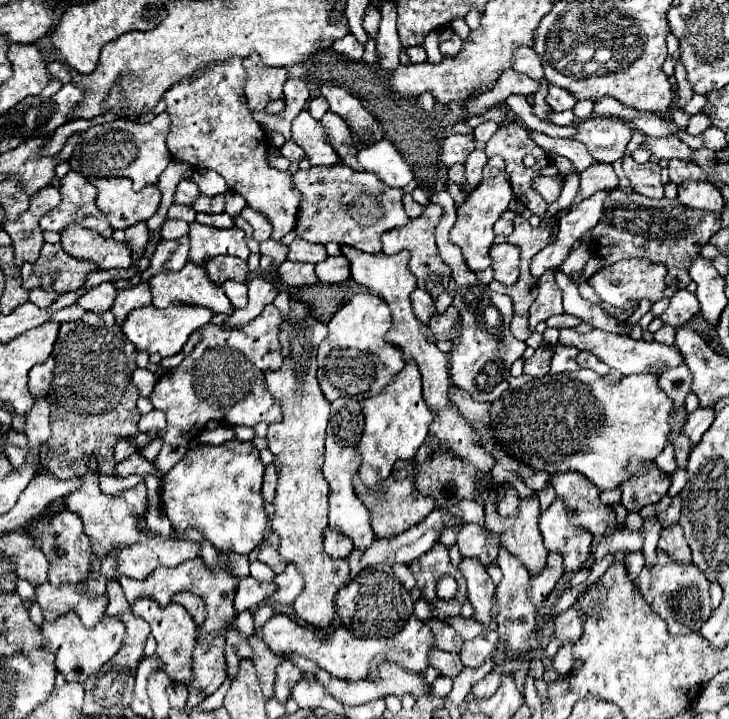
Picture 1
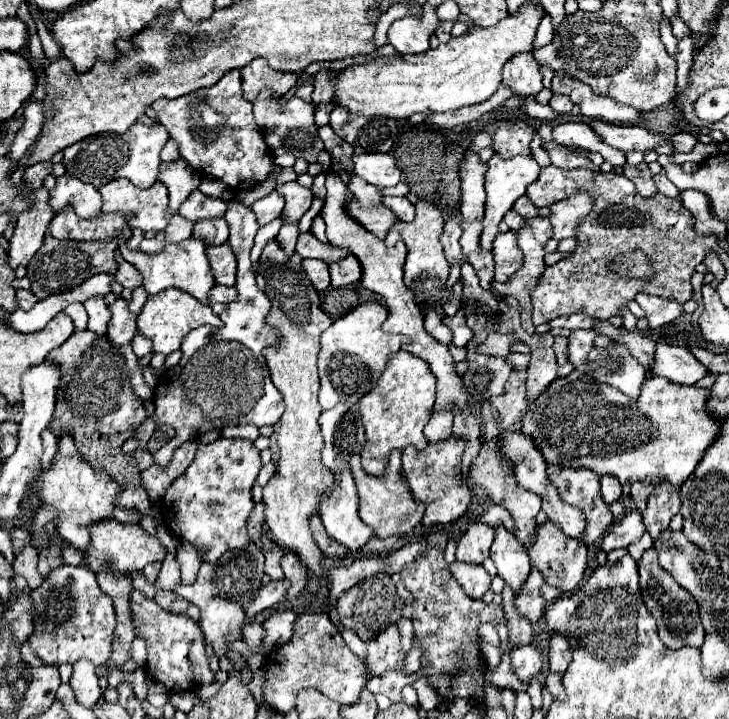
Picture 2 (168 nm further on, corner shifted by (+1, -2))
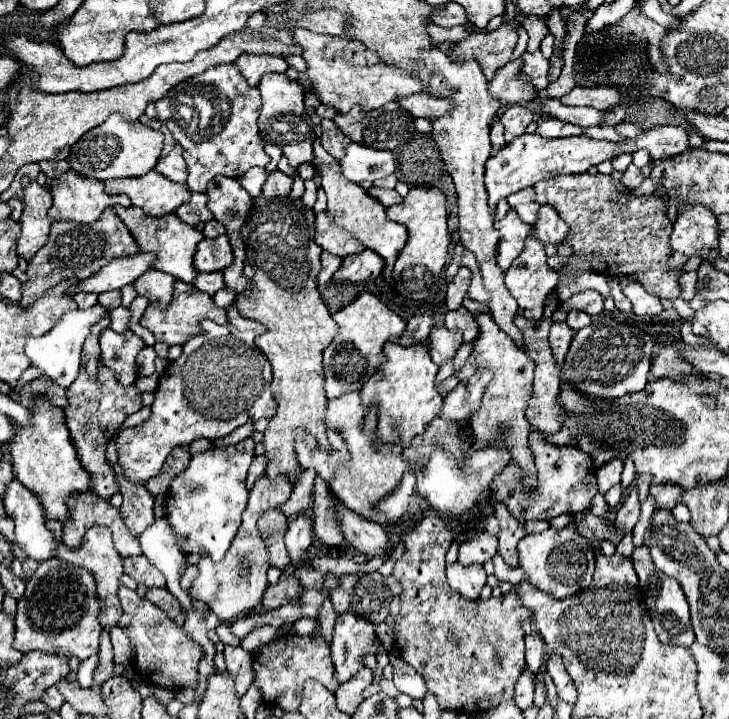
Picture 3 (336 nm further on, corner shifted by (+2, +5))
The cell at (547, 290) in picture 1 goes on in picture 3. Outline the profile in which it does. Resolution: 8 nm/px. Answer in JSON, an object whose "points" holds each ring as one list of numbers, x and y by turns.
{"points":[[569,174,553,176,535,186,539,204,553,204,569,224,563,244,571,246,567,266,559,272,559,284,575,280,583,272,601,272,609,278,635,276,639,284,657,298,679,298,681,276,687,256,671,250,671,220,663,212,667,196,635,196,611,174]]}

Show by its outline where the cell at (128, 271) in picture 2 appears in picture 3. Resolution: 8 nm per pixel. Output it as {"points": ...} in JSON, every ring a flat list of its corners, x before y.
{"points":[[147,272,147,274,141,274,139,280,133,282,133,286,137,294,145,296,149,302,159,302,165,308,173,294,173,282,175,278,171,278,171,274]]}

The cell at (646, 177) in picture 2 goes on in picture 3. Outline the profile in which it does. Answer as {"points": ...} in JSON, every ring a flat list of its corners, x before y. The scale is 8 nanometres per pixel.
{"points":[[631,164,627,170,625,170,625,174,623,174,623,178,621,178,621,182,629,188,629,190,635,190,635,188,639,188,641,186,641,182,643,182,643,172,635,166,635,164]]}

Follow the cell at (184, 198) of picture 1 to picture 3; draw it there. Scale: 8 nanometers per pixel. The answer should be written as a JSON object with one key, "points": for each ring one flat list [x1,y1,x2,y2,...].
{"points":[[175,144,175,148,173,148,167,156,159,158,159,162,155,164,155,170,157,170,159,174,163,174,165,178,173,180,173,182,185,184,185,180,187,180,187,164,185,164,185,160,183,160,183,150,181,150,181,146]]}

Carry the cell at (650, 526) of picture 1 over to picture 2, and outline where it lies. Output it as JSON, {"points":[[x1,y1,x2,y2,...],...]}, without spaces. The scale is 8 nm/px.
{"points":[[656,485,648,497,648,509,642,513,644,525,652,539,658,539,660,531,668,529,670,519,680,511,680,495,672,485]]}

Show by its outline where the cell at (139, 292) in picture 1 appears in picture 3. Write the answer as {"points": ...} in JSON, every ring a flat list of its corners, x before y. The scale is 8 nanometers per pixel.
{"points":[[111,328,103,330,101,338,101,360,107,368,117,374,121,386,129,386,137,378,135,358,145,348,145,342,133,332,113,332]]}

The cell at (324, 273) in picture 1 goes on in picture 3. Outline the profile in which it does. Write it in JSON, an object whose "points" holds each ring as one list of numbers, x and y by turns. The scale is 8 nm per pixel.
{"points":[[371,250,359,254,349,254,343,258,341,268,335,272,335,280,341,282,363,282,367,278,377,278,383,270,383,258]]}

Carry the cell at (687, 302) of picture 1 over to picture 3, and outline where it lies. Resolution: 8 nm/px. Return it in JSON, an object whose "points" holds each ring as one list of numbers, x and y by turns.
{"points":[[631,282,623,294,631,300,633,304,633,312,637,316,655,316,655,314,661,314,663,312,663,306,661,306,661,300,651,296,639,282]]}

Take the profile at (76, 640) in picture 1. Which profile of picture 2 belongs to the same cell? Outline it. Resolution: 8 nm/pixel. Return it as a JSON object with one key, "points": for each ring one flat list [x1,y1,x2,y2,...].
{"points":[[62,565,48,575,50,577,44,577,42,585,30,593,32,615,56,615,58,619,54,621,52,631,44,631,44,625,34,627,34,633,28,641,32,653,44,659,48,665,74,665,80,659,88,659,96,667,104,665,112,653,112,633,116,627,116,617,112,599,104,595,96,583,96,573,92,573,86,565]]}

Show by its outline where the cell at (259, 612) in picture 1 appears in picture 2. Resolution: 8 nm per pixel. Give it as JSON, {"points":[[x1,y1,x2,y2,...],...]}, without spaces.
{"points":[[278,611,262,623,266,629,266,637,264,637,264,645,262,645,264,651,272,651,274,647,284,645,292,637,296,617,298,617,298,613,294,613,294,611]]}

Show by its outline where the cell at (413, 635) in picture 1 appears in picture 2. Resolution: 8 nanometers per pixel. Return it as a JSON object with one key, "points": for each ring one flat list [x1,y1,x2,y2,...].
{"points":[[390,625,372,641,368,641,364,663,368,677,382,675,388,669,404,667,404,651,400,645,400,631,396,625]]}

